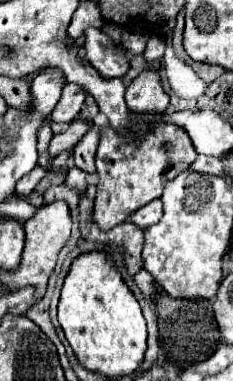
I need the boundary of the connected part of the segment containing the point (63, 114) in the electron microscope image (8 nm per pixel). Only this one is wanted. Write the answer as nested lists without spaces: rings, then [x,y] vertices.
[[[66,84],[62,90],[62,98],[58,100],[56,108],[48,116],[48,122],[50,124],[72,122],[78,116],[80,108],[84,104],[84,98],[86,98],[86,92],[78,84]]]

